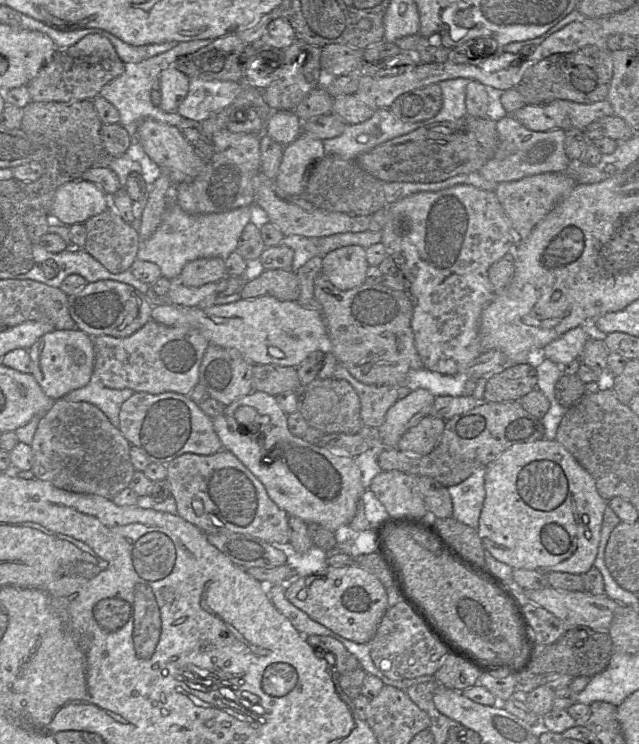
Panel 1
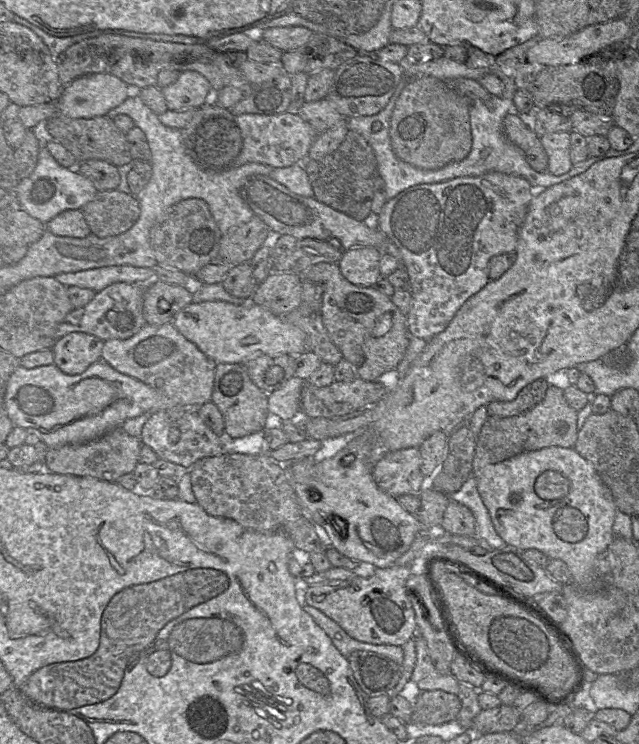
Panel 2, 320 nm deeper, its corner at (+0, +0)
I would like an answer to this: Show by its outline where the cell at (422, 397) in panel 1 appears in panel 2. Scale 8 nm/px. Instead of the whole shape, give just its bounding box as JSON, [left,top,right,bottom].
[372,448,426,498]

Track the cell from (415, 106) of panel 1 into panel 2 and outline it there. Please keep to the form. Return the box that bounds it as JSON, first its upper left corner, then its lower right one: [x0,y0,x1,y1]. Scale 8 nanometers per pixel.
[390,76,472,170]

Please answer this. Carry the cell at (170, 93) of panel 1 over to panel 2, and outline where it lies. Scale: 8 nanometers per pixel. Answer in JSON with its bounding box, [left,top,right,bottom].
[163,71,213,109]

